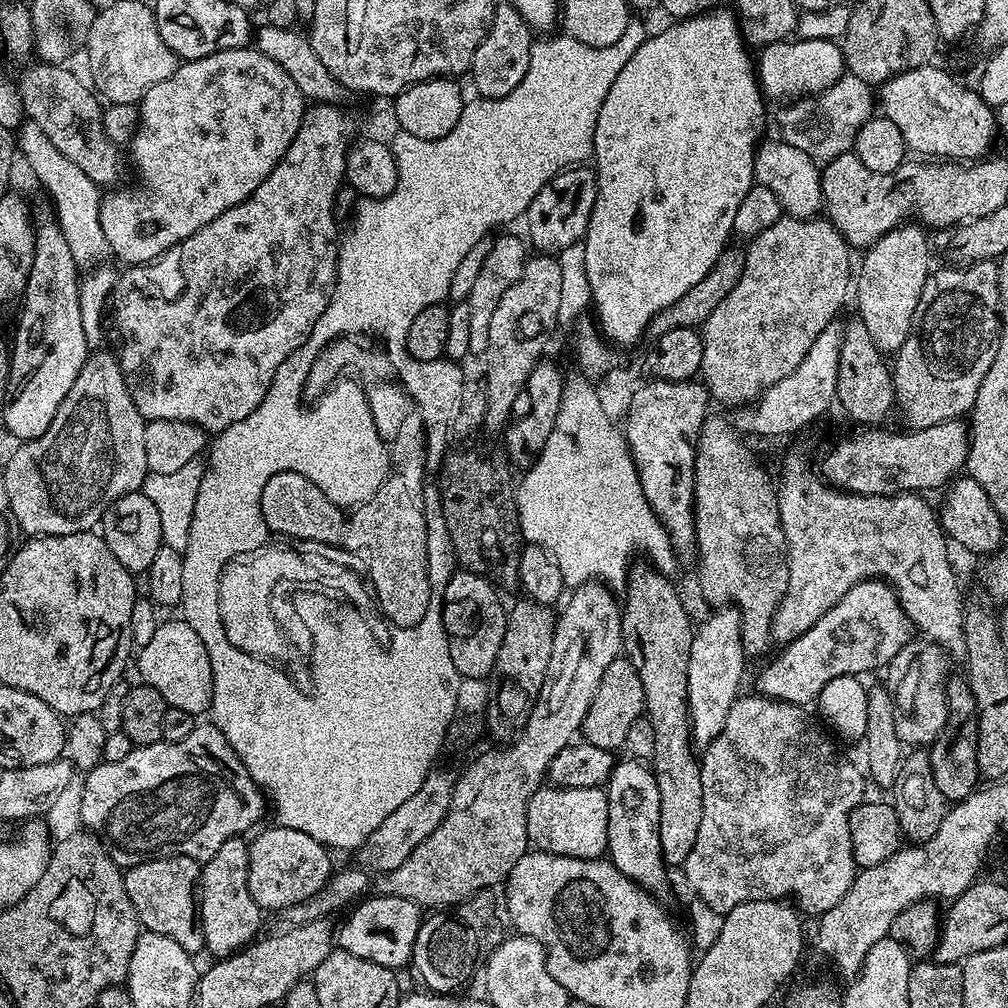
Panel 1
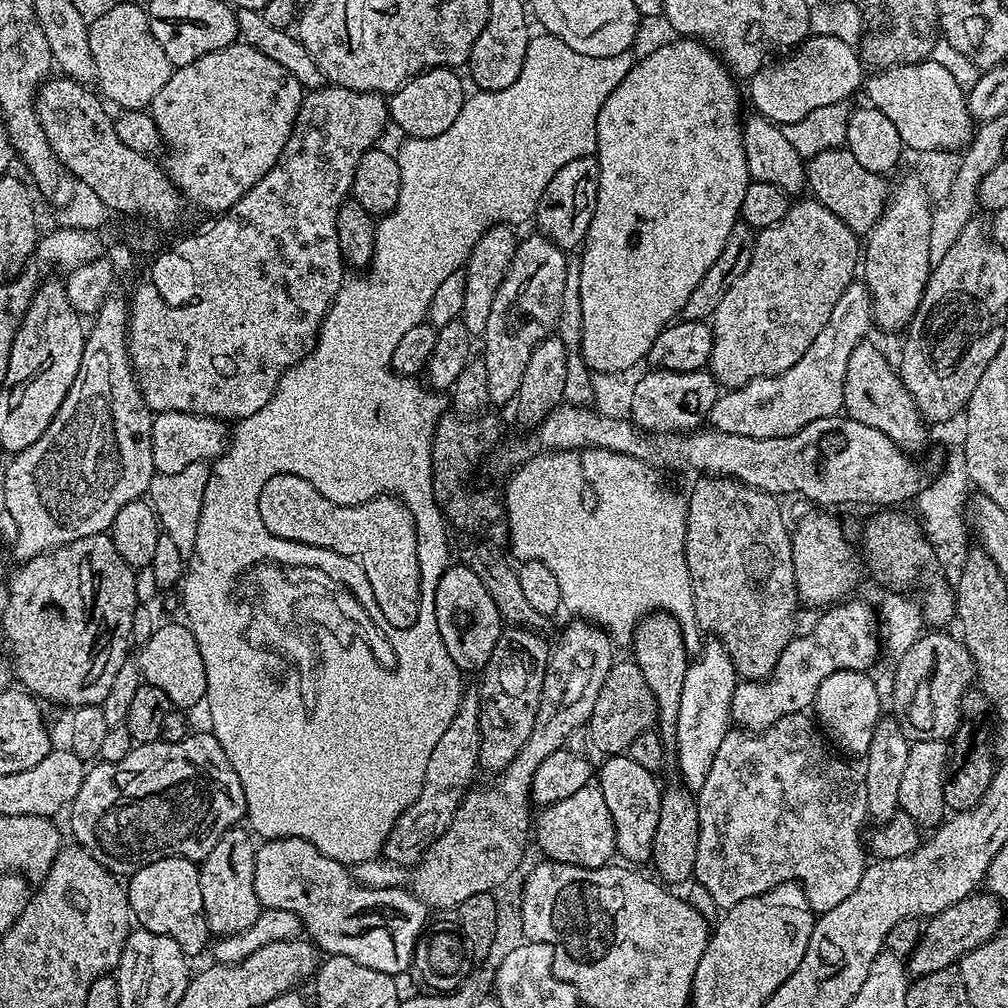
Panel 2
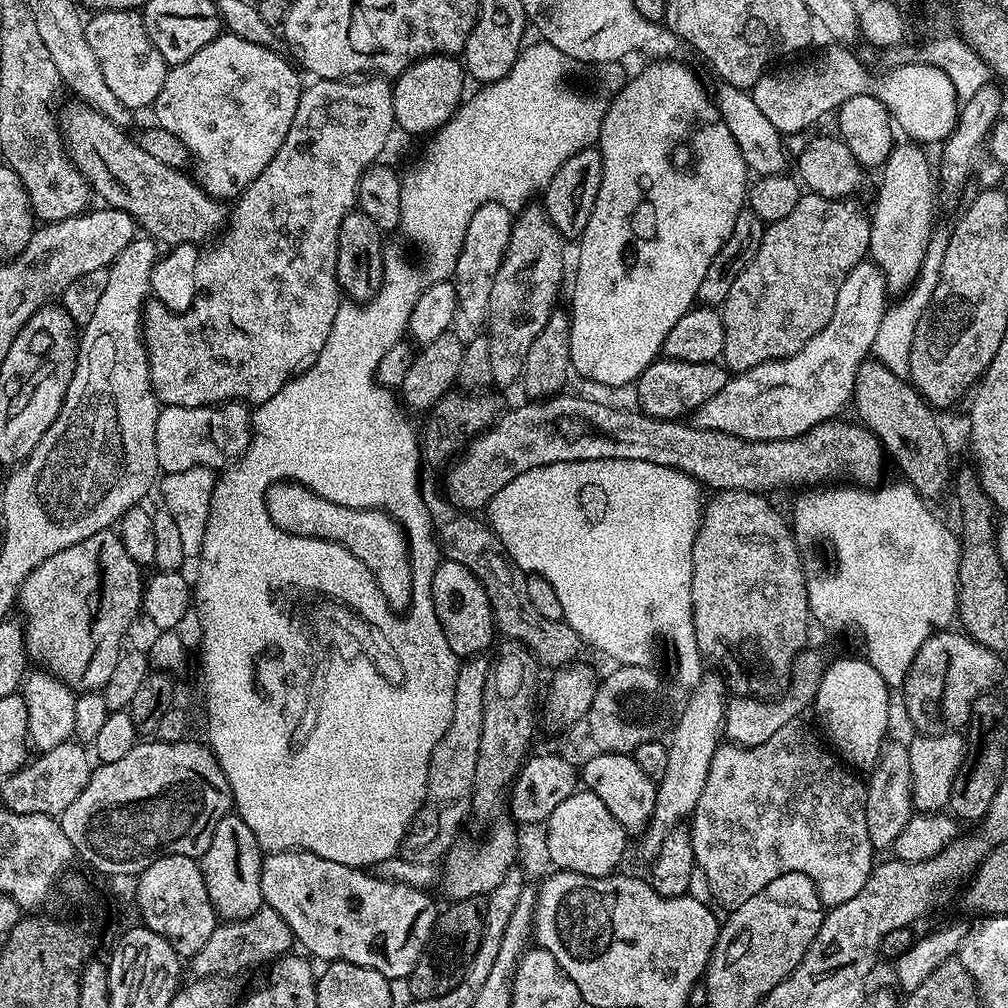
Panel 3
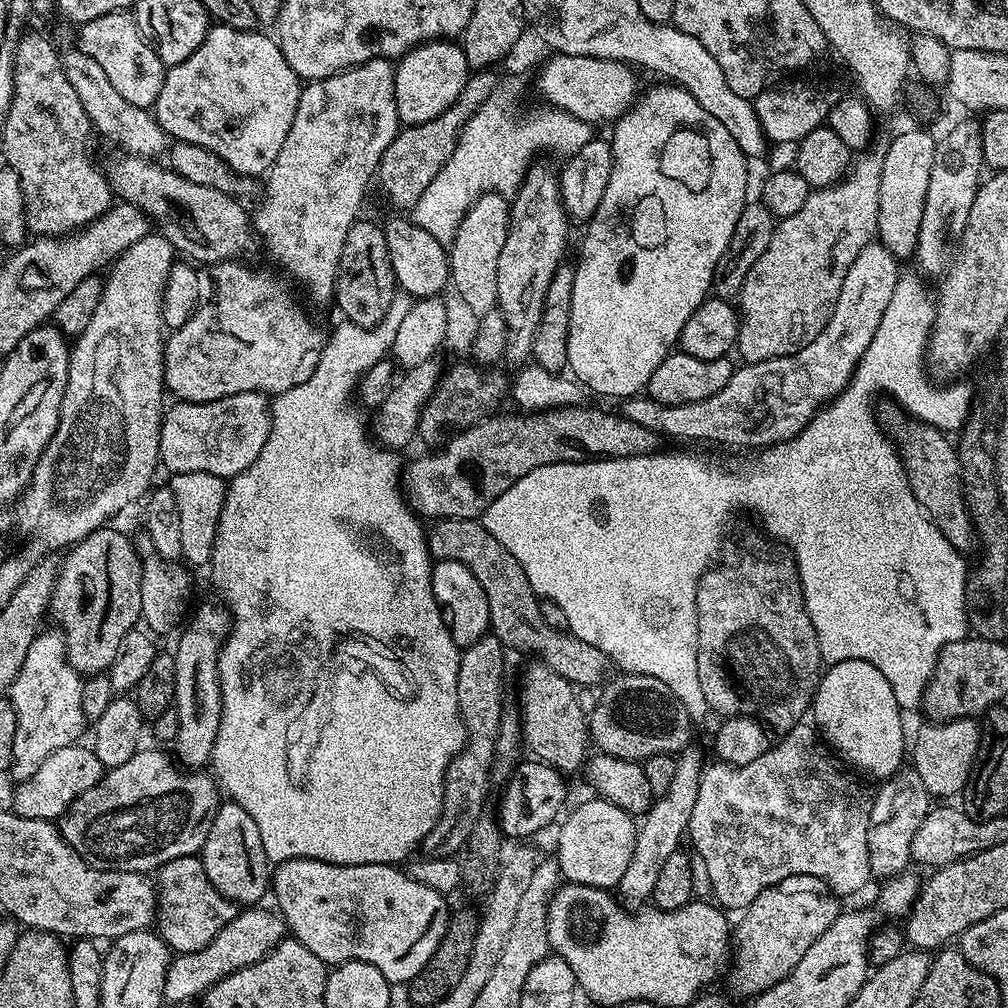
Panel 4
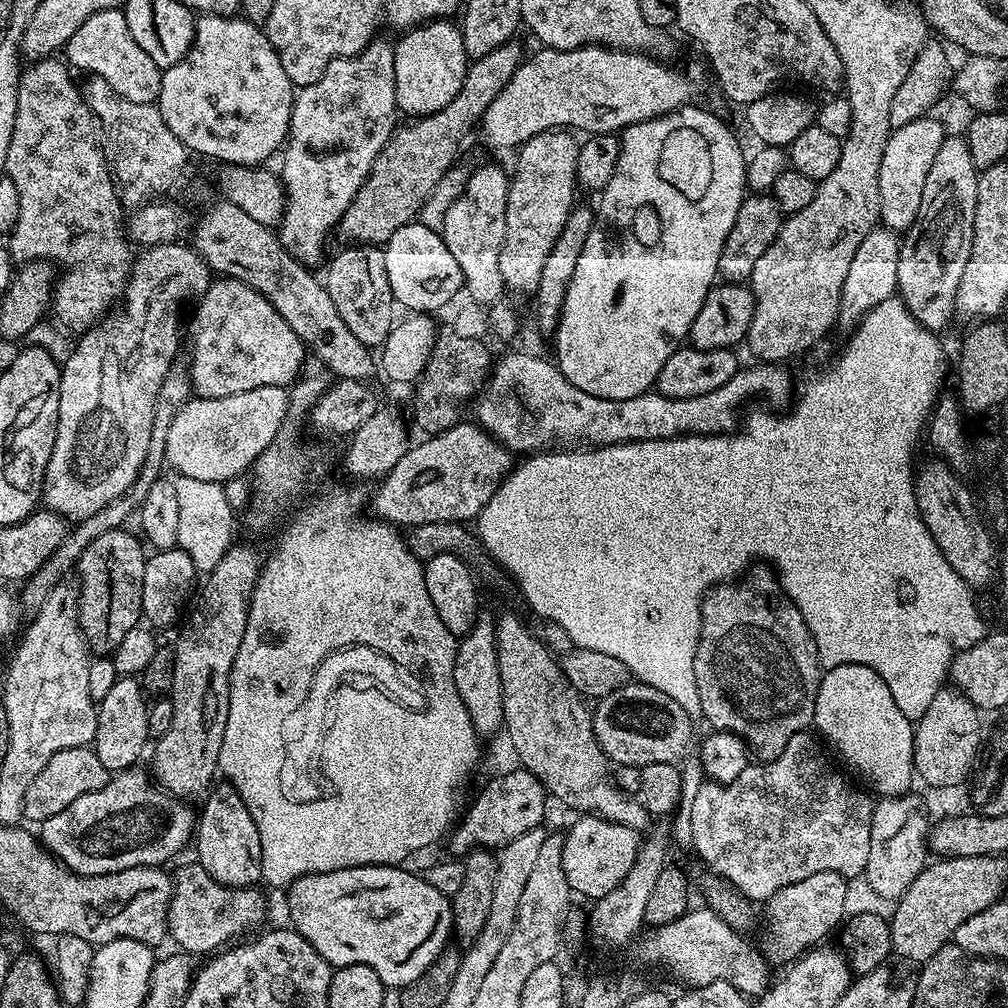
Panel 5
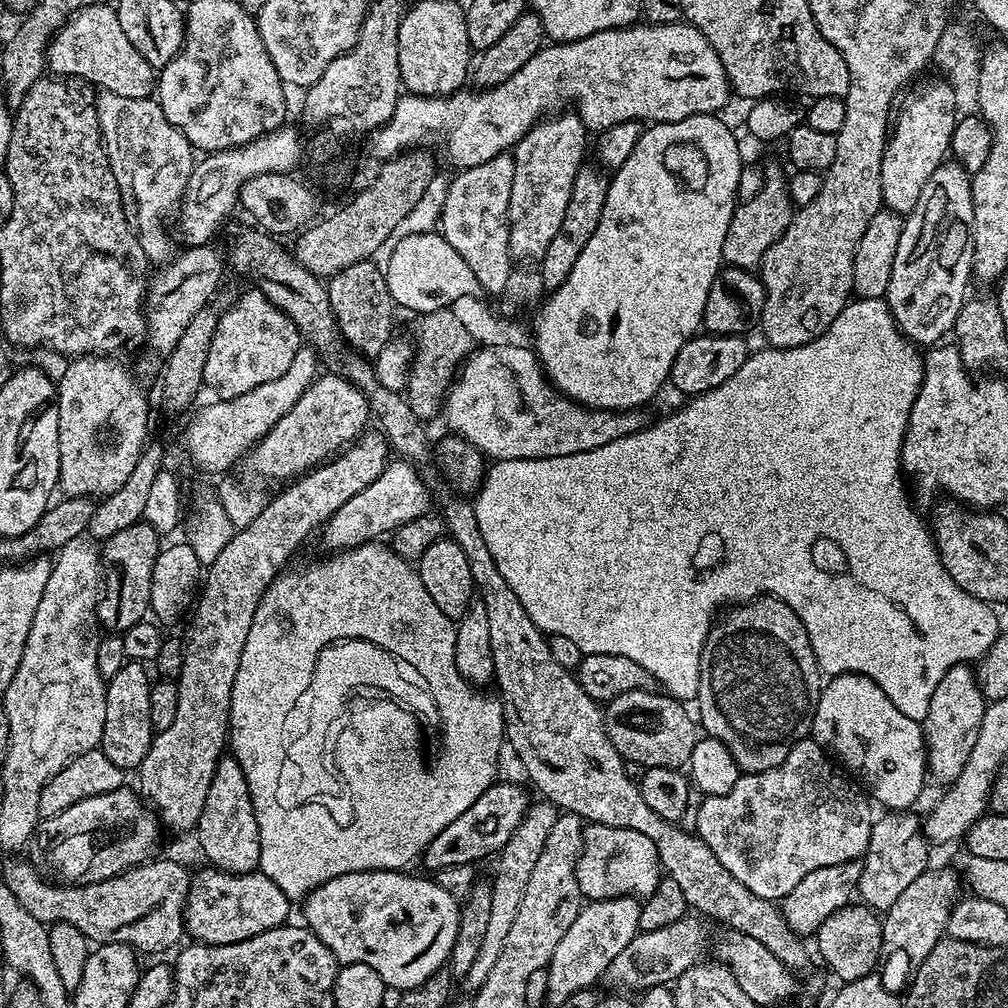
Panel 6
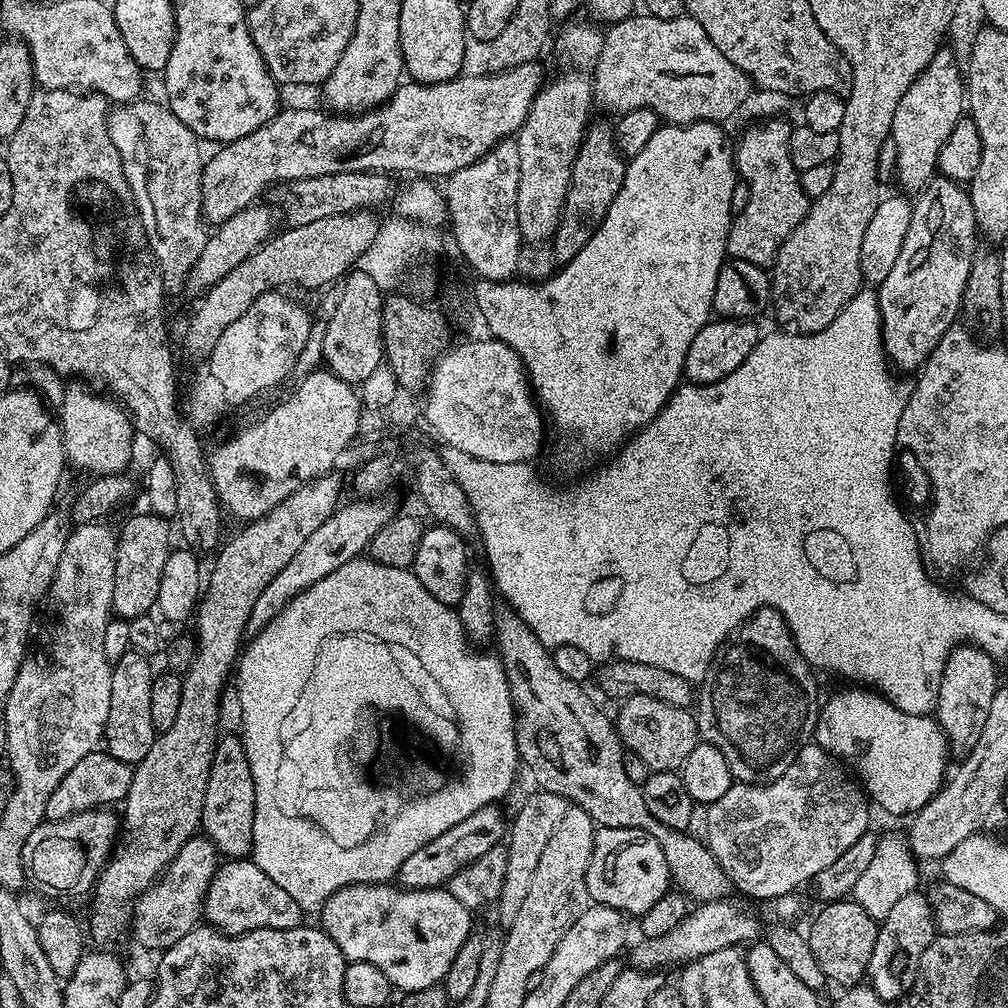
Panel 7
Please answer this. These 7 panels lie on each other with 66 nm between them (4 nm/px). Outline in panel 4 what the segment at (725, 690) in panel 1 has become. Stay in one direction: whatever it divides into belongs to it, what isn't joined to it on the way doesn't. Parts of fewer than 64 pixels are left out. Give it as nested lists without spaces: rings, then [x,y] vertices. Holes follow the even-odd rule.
[[[688,746],[675,757],[675,762],[676,769],[674,770],[674,778],[670,781],[670,790],[666,790],[664,796],[653,799],[648,811],[643,814],[642,819],[639,821],[636,841],[634,842],[634,854],[630,858],[630,866],[626,866],[626,874],[622,874],[618,885],[618,896],[621,901],[647,901],[654,890],[654,882],[658,882],[658,873],[662,871],[662,865],[665,864],[666,858],[670,858],[670,854],[674,854],[681,847],[680,839],[685,839],[690,814],[694,814],[694,802],[698,799],[698,786],[700,785],[702,771],[700,752],[694,746]]]

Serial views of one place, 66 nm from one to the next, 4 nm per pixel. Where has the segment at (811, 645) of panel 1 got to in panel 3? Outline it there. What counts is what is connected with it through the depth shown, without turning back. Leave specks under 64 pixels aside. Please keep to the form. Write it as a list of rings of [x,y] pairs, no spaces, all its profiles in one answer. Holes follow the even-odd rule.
[[[805,650],[792,664],[790,683],[779,698],[757,698],[754,696],[735,696],[727,701],[724,709],[724,736],[738,748],[762,746],[769,738],[774,738],[782,726],[794,719],[803,717],[803,712],[813,707],[816,691],[826,667],[823,660],[813,650]]]

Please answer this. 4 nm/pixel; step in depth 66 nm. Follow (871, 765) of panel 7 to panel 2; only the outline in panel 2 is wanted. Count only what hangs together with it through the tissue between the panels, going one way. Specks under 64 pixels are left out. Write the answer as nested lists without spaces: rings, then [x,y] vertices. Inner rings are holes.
[[[838,670],[838,674],[830,674],[830,678],[826,678],[826,682],[822,682],[822,686],[818,686],[814,705],[815,719],[818,721],[823,735],[841,753],[847,754],[849,757],[867,757],[870,750],[870,738],[874,738],[874,726],[882,718],[880,692],[870,677],[868,672]]]

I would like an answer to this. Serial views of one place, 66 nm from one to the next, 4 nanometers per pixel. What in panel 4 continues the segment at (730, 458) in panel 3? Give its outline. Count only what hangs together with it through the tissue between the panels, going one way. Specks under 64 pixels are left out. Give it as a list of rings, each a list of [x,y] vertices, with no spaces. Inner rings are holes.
[[[584,407],[549,408],[546,412],[515,414],[516,416],[493,414],[479,424],[470,426],[465,432],[455,433],[443,446],[429,451],[432,452],[429,456],[418,457],[409,468],[407,465],[402,476],[402,492],[408,507],[421,518],[432,516],[431,518],[445,520],[474,520],[488,512],[490,502],[494,502],[498,494],[506,494],[506,490],[510,490],[518,478],[530,474],[530,470],[538,470],[538,466],[550,466],[554,462],[578,462],[589,458],[646,456],[661,447],[661,437],[646,430],[646,426],[638,426],[638,422],[630,422],[622,414],[614,416]]]

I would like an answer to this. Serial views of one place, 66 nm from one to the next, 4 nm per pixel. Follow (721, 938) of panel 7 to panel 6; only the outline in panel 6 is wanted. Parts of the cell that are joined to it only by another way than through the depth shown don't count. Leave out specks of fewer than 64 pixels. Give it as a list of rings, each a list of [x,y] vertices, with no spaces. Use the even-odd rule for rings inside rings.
[[[689,914],[659,930],[639,932],[630,944],[617,955],[604,972],[603,981],[620,990],[645,992],[656,985],[671,985],[686,970],[703,959],[708,940],[707,924],[699,915]]]

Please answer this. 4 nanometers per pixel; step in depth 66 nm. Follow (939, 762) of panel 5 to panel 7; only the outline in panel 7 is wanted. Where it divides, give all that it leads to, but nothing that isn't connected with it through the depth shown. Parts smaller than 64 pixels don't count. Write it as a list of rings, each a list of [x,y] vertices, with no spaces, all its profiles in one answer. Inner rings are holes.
[[[961,646],[948,656],[938,686],[934,719],[944,731],[953,757],[968,756],[982,735],[982,729],[986,726],[986,714],[990,714],[990,702],[994,702],[998,687],[996,668],[997,661],[991,660],[980,648]]]

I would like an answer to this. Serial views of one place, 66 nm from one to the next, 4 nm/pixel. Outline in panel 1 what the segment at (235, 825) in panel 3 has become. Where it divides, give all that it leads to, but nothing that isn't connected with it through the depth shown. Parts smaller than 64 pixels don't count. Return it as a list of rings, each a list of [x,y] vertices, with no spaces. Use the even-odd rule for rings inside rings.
[[[235,836],[226,842],[222,842],[222,846],[214,854],[214,858],[203,861],[200,869],[200,879],[198,881],[198,907],[200,910],[200,925],[202,926],[202,934],[204,935],[204,947],[210,953],[213,952],[213,957],[223,958],[231,956],[233,952],[239,952],[242,948],[247,948],[257,939],[258,933],[256,931],[260,928],[260,916],[262,916],[262,909],[254,902],[254,898],[250,894],[250,886],[248,885],[248,846],[247,839]]]

